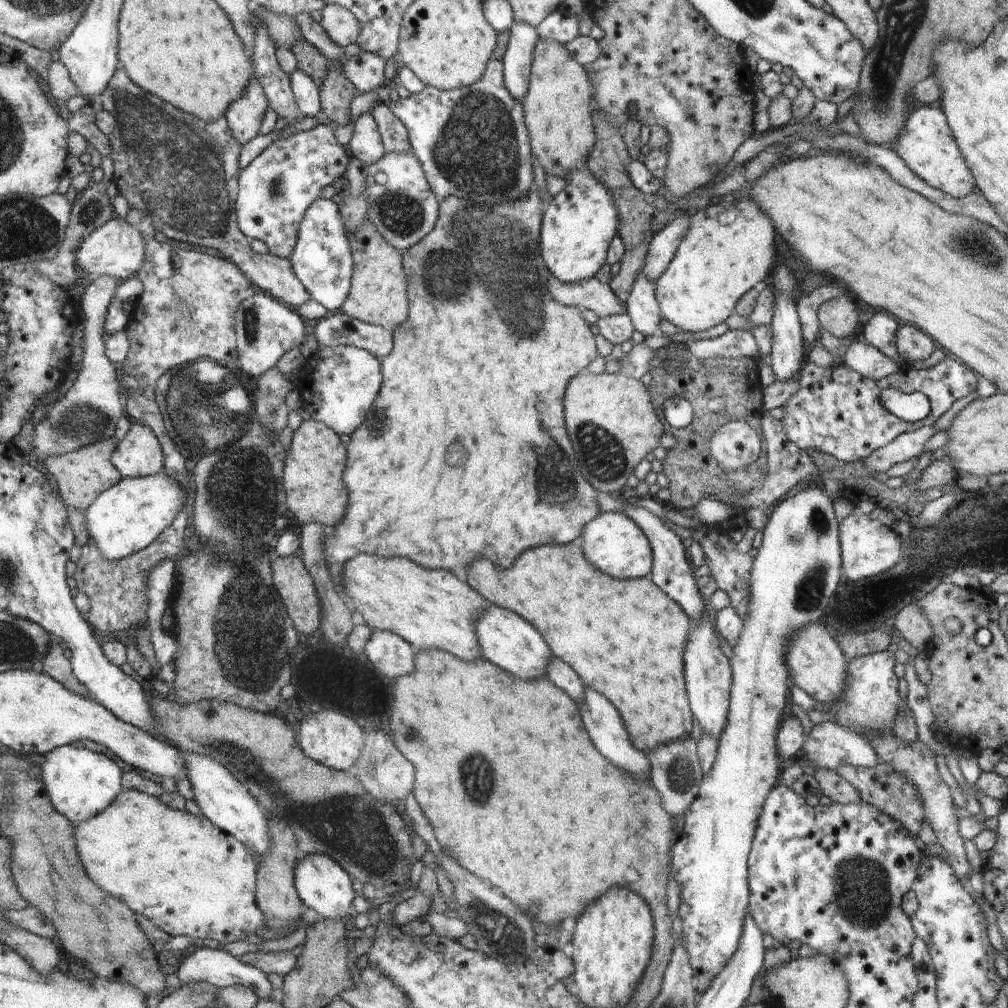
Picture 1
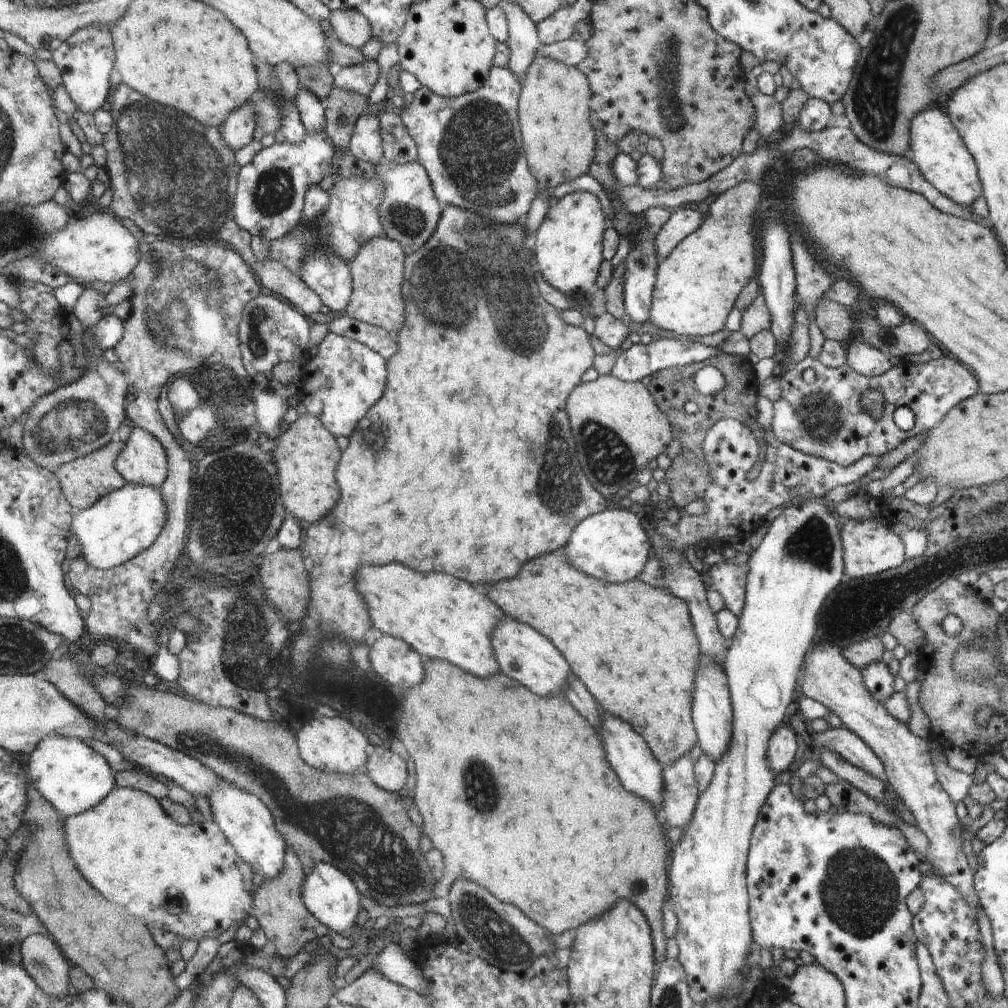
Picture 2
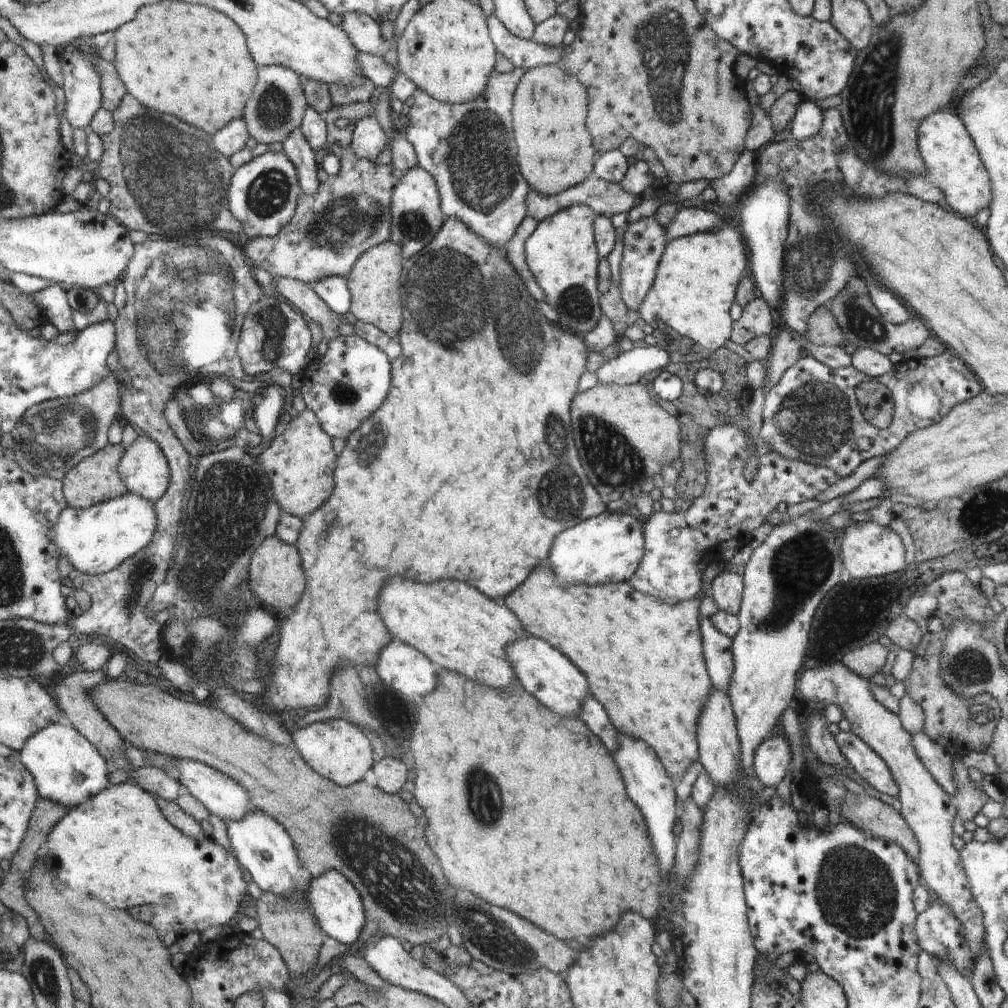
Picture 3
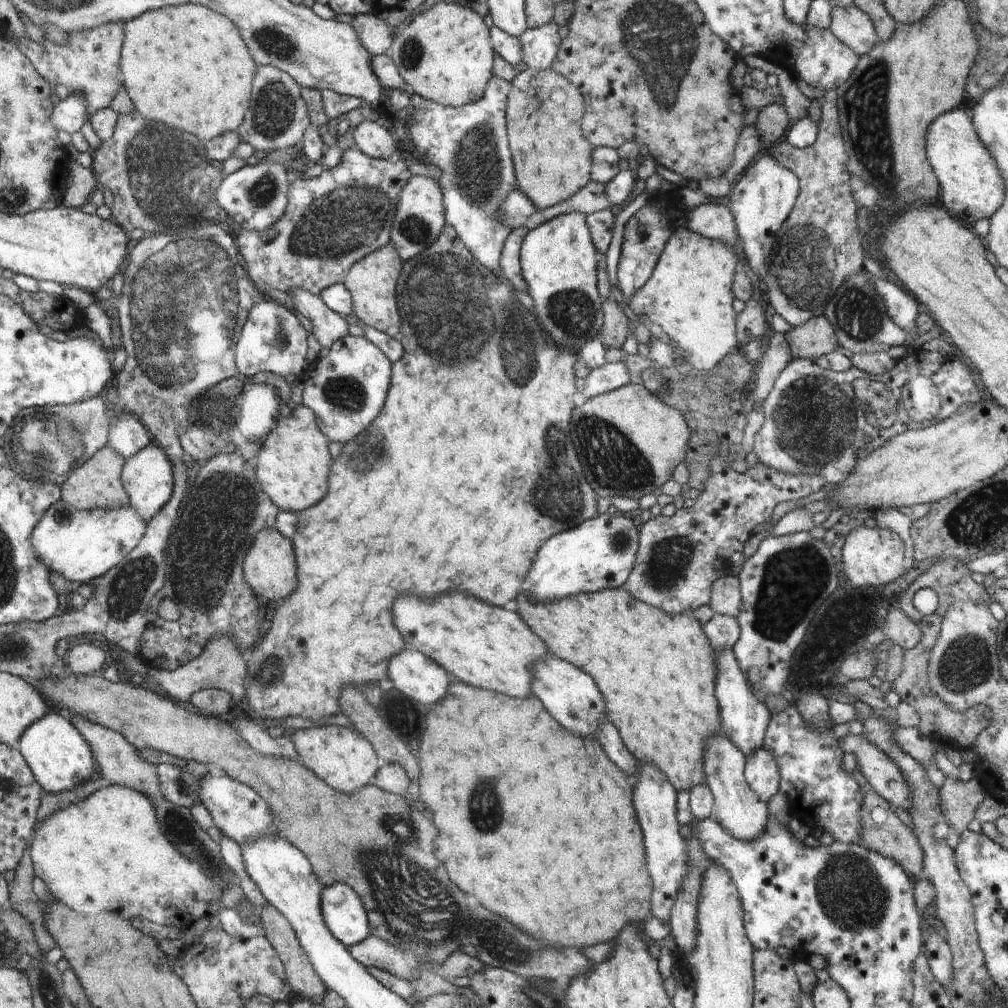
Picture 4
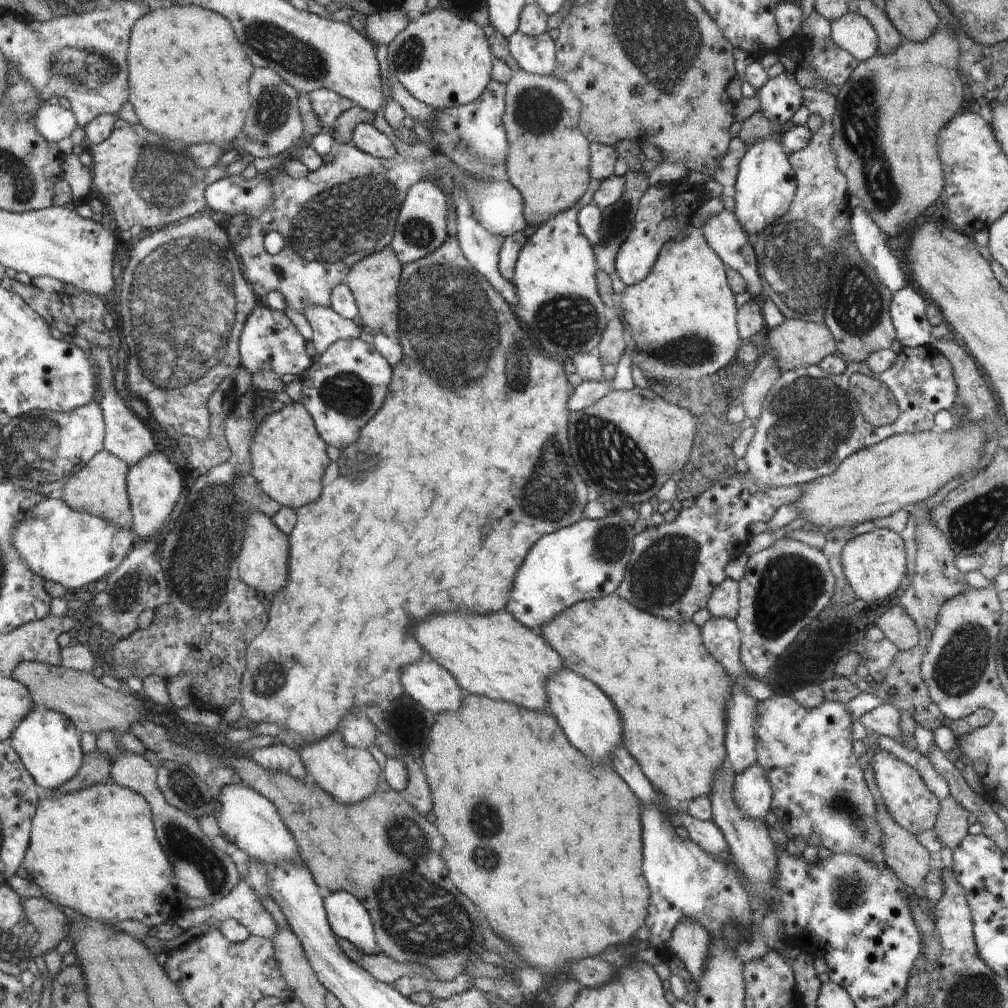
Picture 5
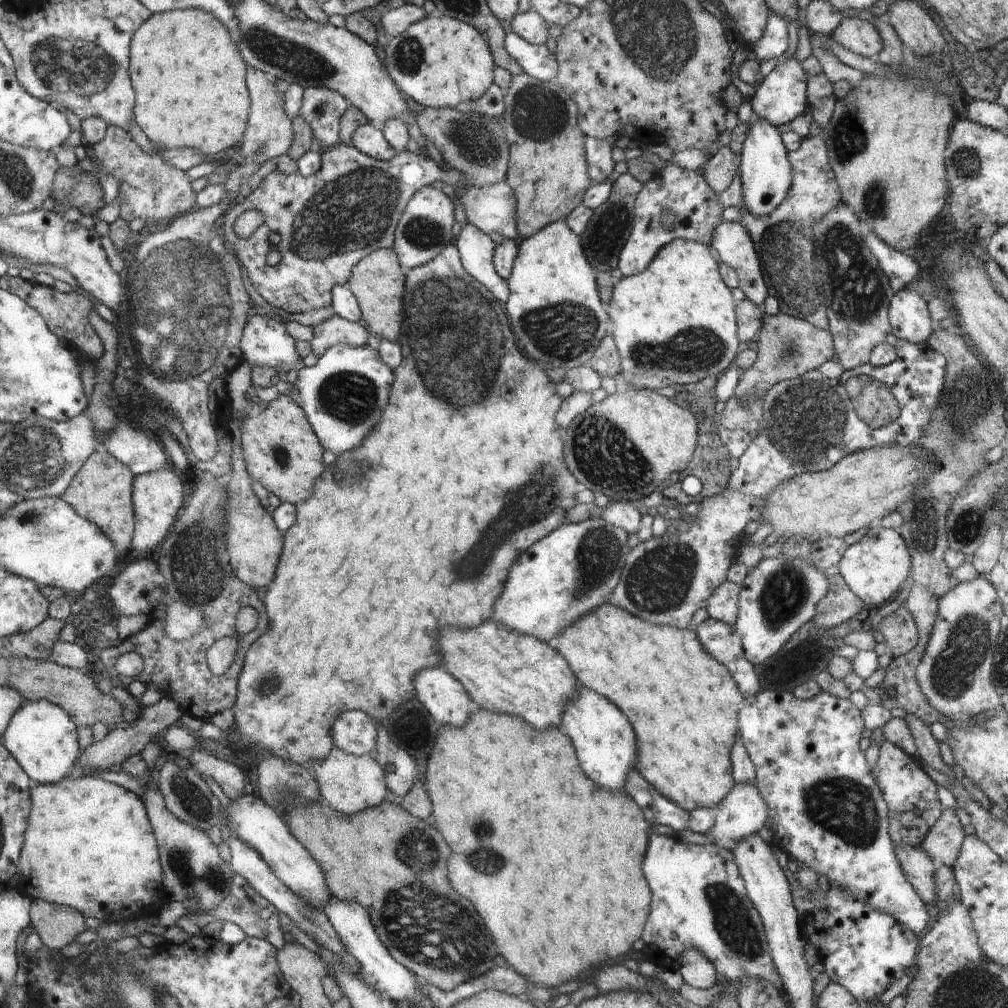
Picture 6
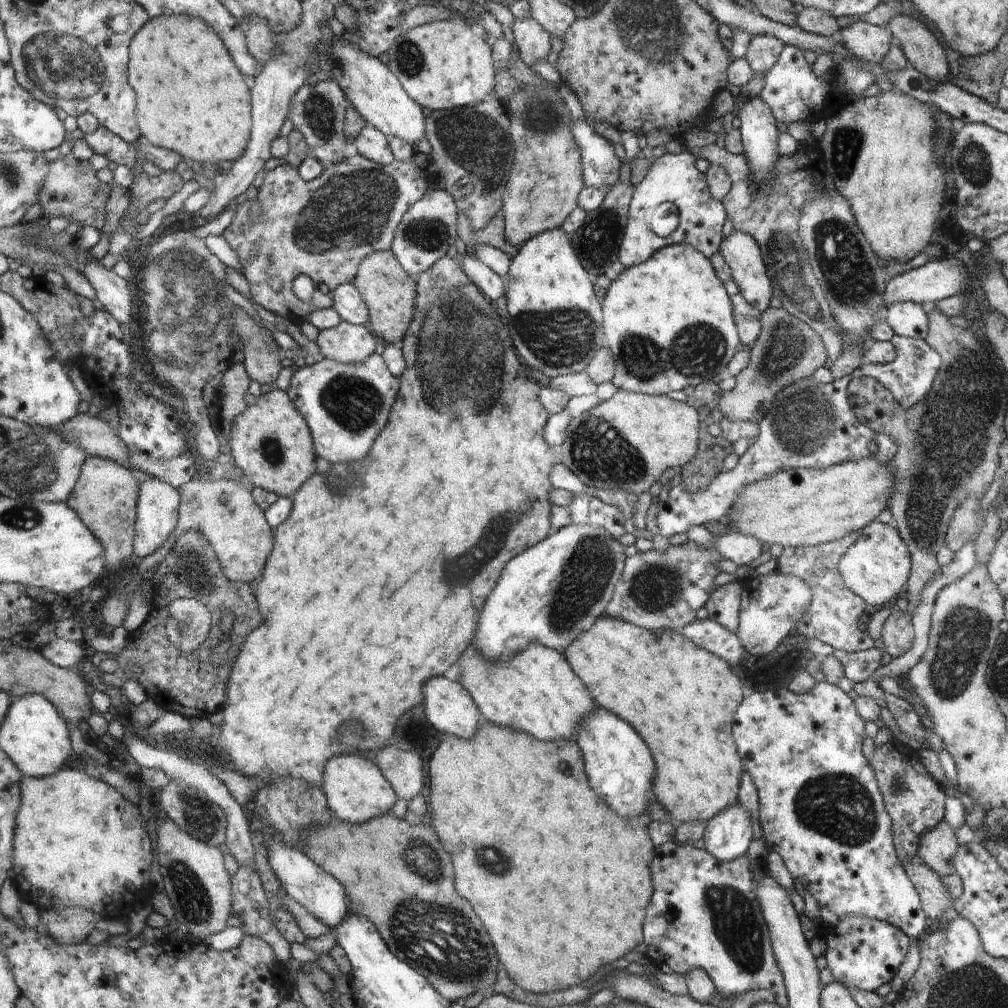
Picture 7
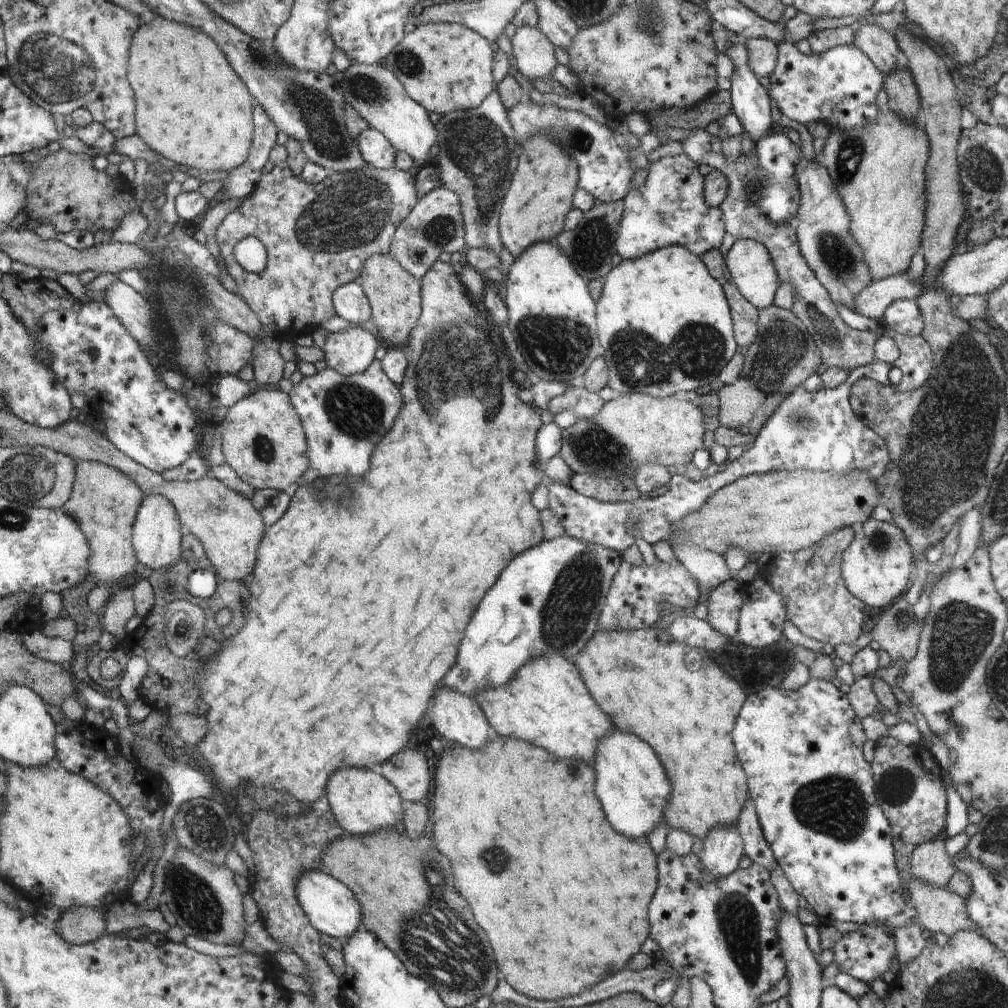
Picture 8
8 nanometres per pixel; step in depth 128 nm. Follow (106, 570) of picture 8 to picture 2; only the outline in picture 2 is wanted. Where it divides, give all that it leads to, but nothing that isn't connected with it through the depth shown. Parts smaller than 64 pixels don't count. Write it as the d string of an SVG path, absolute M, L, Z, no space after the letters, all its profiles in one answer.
M118 437L108 446L104 446L104 448L100 448L100 450L96 450L96 452L92 452L88 456L78 458L78 460L68 462L68 464L58 468L56 473L60 477L61 488L65 489L65 495L69 497L70 504L75 510L83 511L92 508L94 504L100 502L105 496L128 486L129 480L122 476L117 467L118 458L125 451L126 444L126 441L122 441Z

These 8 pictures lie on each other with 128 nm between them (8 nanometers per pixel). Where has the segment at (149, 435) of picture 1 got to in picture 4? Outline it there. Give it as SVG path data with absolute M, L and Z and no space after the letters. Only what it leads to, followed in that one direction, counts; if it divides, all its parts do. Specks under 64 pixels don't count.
M156 442L129 458L122 476L130 493L131 506L134 506L134 510L138 510L148 523L166 507L166 504L169 504L174 496L177 484L176 465L169 453Z

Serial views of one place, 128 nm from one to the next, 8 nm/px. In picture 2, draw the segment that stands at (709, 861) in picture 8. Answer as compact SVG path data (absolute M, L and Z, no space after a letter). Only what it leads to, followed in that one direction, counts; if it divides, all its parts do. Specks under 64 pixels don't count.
M789 724L773 732L766 756L769 757L770 768L774 768L774 774L787 775L788 766L792 764L798 748L796 736Z

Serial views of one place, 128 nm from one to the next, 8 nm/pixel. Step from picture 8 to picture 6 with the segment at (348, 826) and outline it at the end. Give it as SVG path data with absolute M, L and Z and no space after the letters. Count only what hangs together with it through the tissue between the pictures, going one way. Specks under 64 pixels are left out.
M334 746L326 758L314 760L308 767L321 787L322 801L346 816L378 806L388 794L389 788L386 788L385 772L382 772L383 768L378 766L376 760L364 758L364 755L354 756L344 752L338 746Z

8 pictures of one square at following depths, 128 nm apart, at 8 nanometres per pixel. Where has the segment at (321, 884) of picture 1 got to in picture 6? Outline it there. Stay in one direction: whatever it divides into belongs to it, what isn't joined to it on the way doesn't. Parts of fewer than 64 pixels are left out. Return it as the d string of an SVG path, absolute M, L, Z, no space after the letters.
M332 896L322 911L346 951L360 962L359 974L368 986L372 986L374 990L382 992L393 1002L402 1005L404 1000L416 1000L418 996L420 996L420 1005L430 1004L424 994L418 990L416 978L408 972L407 968L394 960L393 956L390 956L389 949L385 947L385 943L376 931L372 917L360 903L354 900L338 900Z

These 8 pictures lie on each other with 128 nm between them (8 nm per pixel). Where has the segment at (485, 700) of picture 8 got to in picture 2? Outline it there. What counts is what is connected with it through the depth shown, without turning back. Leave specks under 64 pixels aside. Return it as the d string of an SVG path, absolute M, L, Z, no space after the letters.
M402 564L362 568L360 584L362 586L356 586L356 588L362 588L362 598L366 596L364 600L369 608L370 622L383 634L404 640L423 657L446 660L478 678L494 676L499 672L498 661L494 658L492 636L494 628L497 628L502 618L505 618L505 612L490 600L485 585L481 583L473 585L467 580L454 578L448 574L418 574Z

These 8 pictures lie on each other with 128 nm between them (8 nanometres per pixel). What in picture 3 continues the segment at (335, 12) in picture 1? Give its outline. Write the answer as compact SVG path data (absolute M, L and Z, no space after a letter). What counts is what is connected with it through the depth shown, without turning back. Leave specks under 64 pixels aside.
M347 13L340 25L360 53L382 54L387 44L378 22L363 13Z

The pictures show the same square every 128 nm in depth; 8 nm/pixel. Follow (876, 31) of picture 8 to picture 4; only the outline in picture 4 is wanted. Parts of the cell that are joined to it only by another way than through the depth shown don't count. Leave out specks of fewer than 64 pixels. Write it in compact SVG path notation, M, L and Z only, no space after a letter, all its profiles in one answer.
M856 4L845 8L834 6L829 29L833 36L853 49L859 57L868 54L878 42L873 19Z

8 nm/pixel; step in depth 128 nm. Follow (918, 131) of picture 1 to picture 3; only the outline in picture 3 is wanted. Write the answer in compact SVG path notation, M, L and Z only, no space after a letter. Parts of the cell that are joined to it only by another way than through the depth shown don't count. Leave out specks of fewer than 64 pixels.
M939 111L921 124L919 148L930 164L930 180L942 192L949 210L966 219L973 219L984 208L989 208L993 195L992 182L981 154L974 144L964 121L954 112Z

